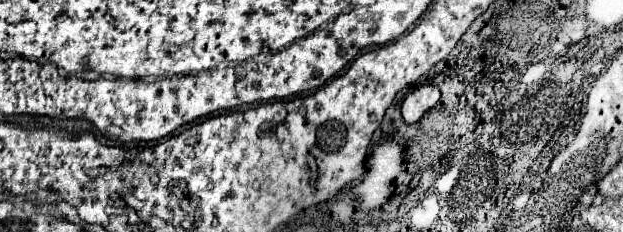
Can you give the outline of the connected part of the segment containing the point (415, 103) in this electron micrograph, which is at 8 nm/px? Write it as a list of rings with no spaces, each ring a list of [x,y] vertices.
[[[423,85],[423,87],[417,87],[415,91],[411,91],[403,105],[401,105],[401,115],[403,115],[403,121],[405,123],[415,123],[419,121],[437,101],[439,101],[441,93],[435,85]]]

